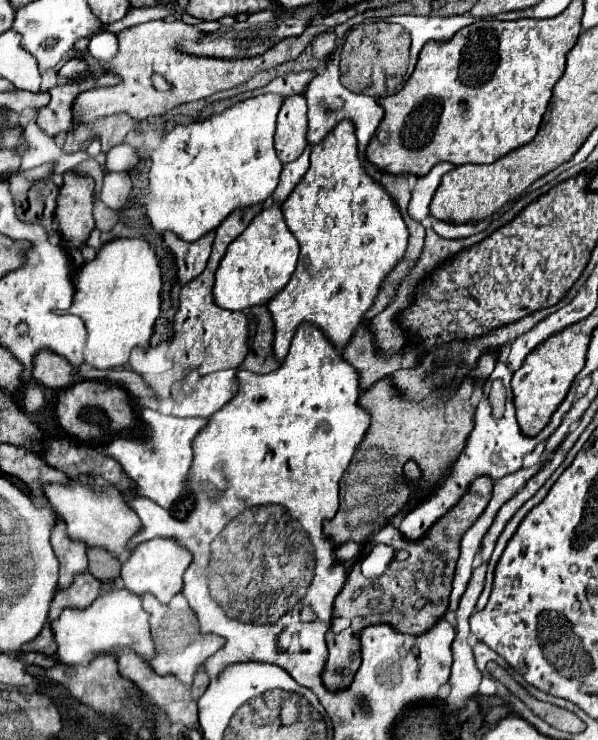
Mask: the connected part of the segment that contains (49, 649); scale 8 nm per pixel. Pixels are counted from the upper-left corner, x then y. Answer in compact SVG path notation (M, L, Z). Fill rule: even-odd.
M45 624L43 630L39 632L39 636L31 644L27 644L27 652L31 652L31 650L33 652L43 652L47 656L57 652L57 644L55 644L55 638L51 634L51 626L49 624Z

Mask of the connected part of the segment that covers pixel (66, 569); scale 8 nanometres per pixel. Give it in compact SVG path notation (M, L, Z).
M59 520L53 534L51 534L51 544L55 550L55 556L59 558L59 586L57 590L65 590L73 584L75 576L83 574L87 570L87 548L85 544L73 542L67 536L65 524Z

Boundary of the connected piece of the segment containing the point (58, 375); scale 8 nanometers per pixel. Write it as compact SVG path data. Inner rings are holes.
M41 350L33 360L33 378L45 388L59 390L69 388L75 382L77 372L63 356Z

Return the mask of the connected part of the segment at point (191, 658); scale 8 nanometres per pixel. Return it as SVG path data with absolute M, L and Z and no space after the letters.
M143 594L143 608L151 614L151 636L157 648L157 658L151 660L151 668L161 676L175 676L183 684L191 684L193 676L203 668L203 660L207 660L213 652L217 652L225 640L219 636L207 636L199 632L197 616L189 608L183 594L173 596L169 604L161 604L151 594Z

